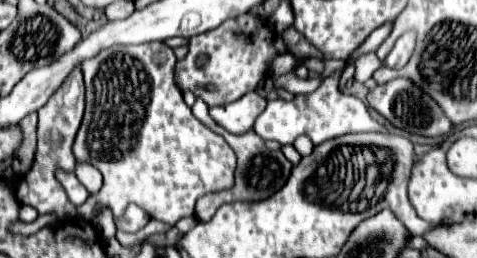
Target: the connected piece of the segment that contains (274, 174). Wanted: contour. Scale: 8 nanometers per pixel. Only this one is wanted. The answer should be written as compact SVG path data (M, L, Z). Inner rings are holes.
M197 100L191 110L193 110L193 114L195 114L197 120L201 120L207 128L211 128L219 136L223 136L227 140L227 144L237 154L237 170L235 170L235 184L233 184L233 188L229 188L225 192L221 190L221 192L215 192L215 194L205 194L203 198L199 198L197 206L195 206L195 218L197 218L197 222L209 220L215 214L215 210L221 204L225 204L225 202L237 202L237 200L241 200L241 202L257 202L257 200L267 200L273 192L279 192L283 188L283 184L289 178L289 172L293 168L293 164L283 156L283 152L257 150L257 134L253 130L249 130L245 134L239 134L239 136L227 132L225 128L221 128L219 124L213 122L213 118L209 116L209 106L203 100Z

